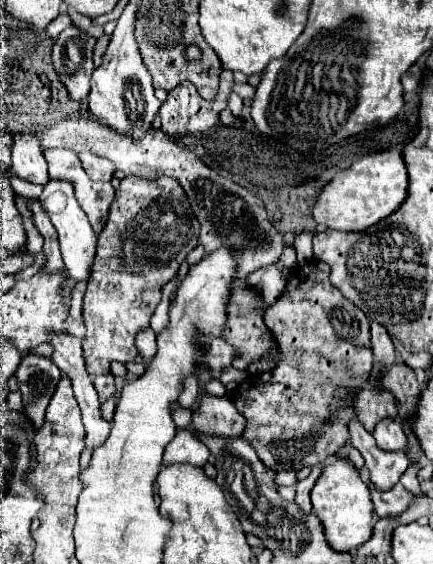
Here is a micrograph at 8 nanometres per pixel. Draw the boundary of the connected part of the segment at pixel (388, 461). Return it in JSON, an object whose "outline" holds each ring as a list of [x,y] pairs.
{"outline":[[[359,420],[349,422],[351,444],[361,452],[365,458],[365,468],[369,470],[369,480],[373,482],[375,490],[389,490],[393,488],[401,474],[409,466],[409,458],[401,452],[385,452],[377,446],[375,438],[361,426]]]}

